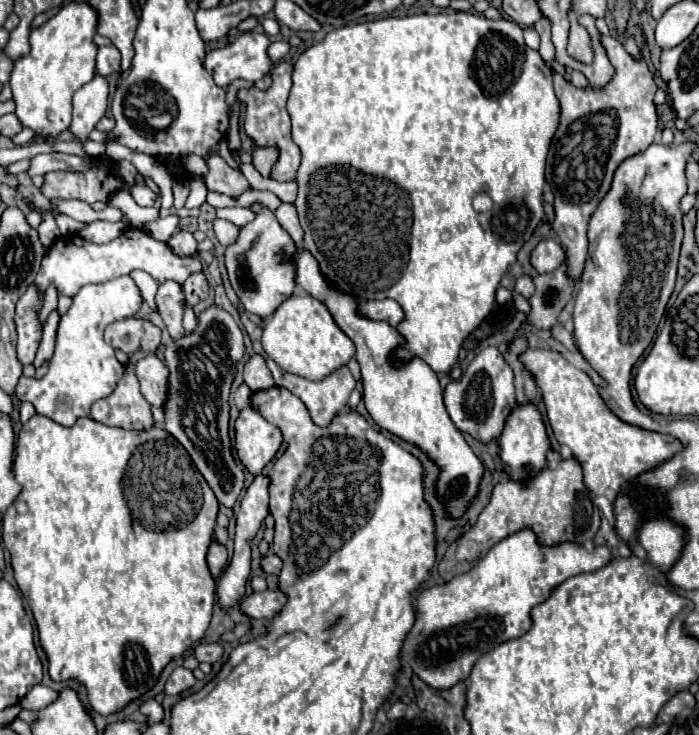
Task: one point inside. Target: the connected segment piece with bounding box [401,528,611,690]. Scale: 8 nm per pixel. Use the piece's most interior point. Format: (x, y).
(457, 622)

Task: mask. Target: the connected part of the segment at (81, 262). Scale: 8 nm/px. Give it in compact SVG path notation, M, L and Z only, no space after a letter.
M127 228L119 238L115 238L109 244L93 244L83 240L81 236L61 236L45 254L41 262L41 270L35 278L39 290L45 290L51 284L57 286L59 294L75 296L85 284L101 284L105 280L129 274L131 270L145 270L155 280L165 282L167 278L177 280L183 284L191 272L201 270L201 262L197 258L181 258L171 252L171 248L155 238L151 238L145 230L139 228Z

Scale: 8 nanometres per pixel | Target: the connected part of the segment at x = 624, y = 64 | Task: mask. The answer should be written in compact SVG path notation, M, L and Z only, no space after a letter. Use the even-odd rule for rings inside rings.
M613 36L601 38L603 46L607 48L609 60L617 70L615 78L607 86L603 86L601 90L579 90L573 84L565 82L563 76L555 74L555 94L561 102L561 124L553 136L547 158L547 184L555 194L553 228L561 244L567 248L569 276L575 280L581 276L587 258L587 222L601 198L607 194L613 172L625 158L643 152L657 134L657 106L653 102L657 84L645 58L633 58L623 48L621 40ZM603 110L615 110L617 120L611 128L611 134L607 134L605 128L573 128L577 120Z

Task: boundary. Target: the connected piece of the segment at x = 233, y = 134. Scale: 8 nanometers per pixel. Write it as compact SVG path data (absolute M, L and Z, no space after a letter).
M235 102L233 106L233 116L231 116L231 122L229 122L229 132L227 132L227 142L229 142L229 150L239 150L239 120L237 120L237 114L239 114L239 102Z

